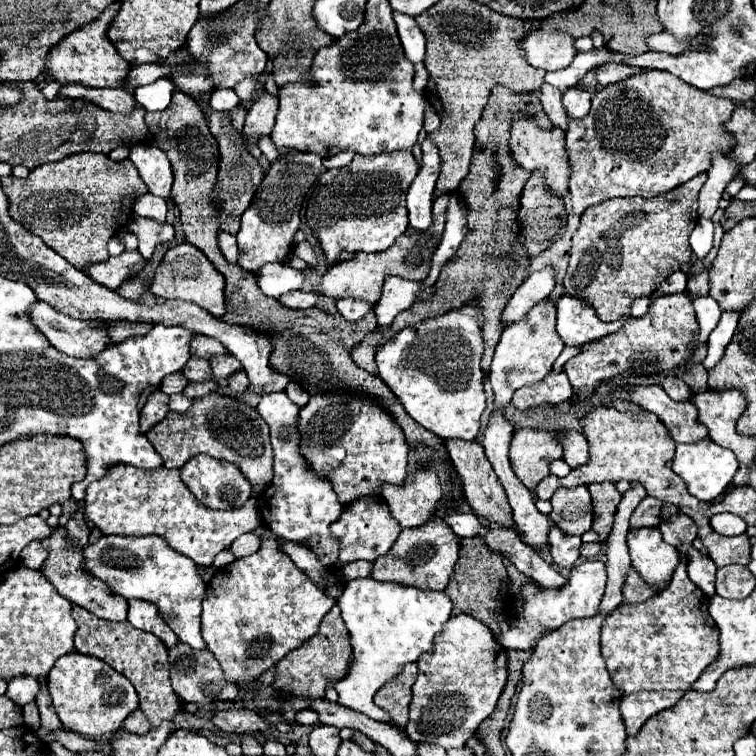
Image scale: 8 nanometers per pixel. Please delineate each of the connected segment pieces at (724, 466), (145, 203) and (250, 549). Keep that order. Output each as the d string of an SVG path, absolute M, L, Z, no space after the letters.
M702 439L696 443L678 443L672 469L684 479L686 487L698 501L712 501L714 497L724 495L726 487L732 483L732 477L738 469L738 461L730 449L720 447L710 439Z
M152 193L140 195L134 203L134 213L140 217L152 217L156 221L164 221L166 217L166 201Z
M246 533L242 537L238 537L232 545L230 545L230 551L236 555L236 557L244 557L244 555L252 555L256 549L258 549L260 541L258 541L258 535L256 533Z

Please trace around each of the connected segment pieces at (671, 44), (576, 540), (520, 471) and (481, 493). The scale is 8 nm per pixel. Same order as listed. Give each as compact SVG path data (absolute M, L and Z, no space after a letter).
M658 33L658 35L650 35L646 39L646 47L650 51L664 51L664 53L670 53L670 55L678 55L682 51L686 51L690 45L694 45L694 41L686 41L686 43L678 43L676 39L672 39L672 35L668 33Z
M552 527L548 535L548 543L550 543L550 553L556 565L570 569L580 559L580 543L582 543L580 537L566 535L558 527Z
M516 429L510 443L510 465L516 477L530 491L550 475L548 463L562 457L562 447L556 441L556 433L536 429Z
M450 439L450 441L446 441L446 449L448 449L448 455L450 455L454 469L458 471L458 475L462 479L462 491L464 491L464 497L468 497L468 507L472 509L472 513L478 519L484 519L488 523L512 529L514 517L512 517L512 511L510 511L506 491L500 485L496 473L492 471L492 465L488 463L488 459L484 455L482 445L476 443L476 441L454 441L454 439Z

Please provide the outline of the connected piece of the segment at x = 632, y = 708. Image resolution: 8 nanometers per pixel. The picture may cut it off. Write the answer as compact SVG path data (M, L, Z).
M638 691L626 695L620 703L620 713L626 723L626 733L636 735L646 719L660 713L662 709L672 707L684 691Z

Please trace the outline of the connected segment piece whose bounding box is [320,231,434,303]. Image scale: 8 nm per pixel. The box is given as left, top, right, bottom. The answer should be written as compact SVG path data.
M418 231L414 235L404 233L404 235L400 235L400 239L396 239L396 243L388 251L360 253L360 255L354 255L350 261L340 261L338 265L332 265L320 281L320 293L328 295L332 299L362 299L362 301L368 301L368 303L376 303L380 299L382 283L388 275L400 275L400 277L406 277L406 279L412 279L412 281L424 281L428 277L428 271L430 271L430 257L432 257L434 249L422 251L424 263L420 267L408 267L404 263L406 253L416 245L418 237L420 237Z

